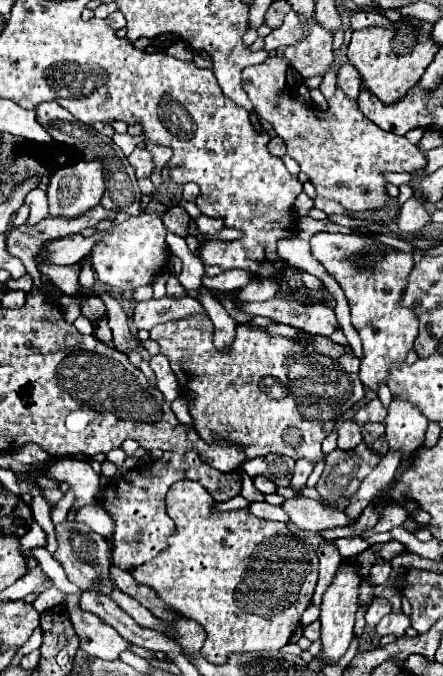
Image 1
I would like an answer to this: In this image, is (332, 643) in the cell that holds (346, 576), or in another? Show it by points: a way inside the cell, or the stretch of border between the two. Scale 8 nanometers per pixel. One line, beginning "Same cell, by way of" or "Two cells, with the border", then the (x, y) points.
Same cell, by way of (349, 586), (339, 607), (329, 614)

